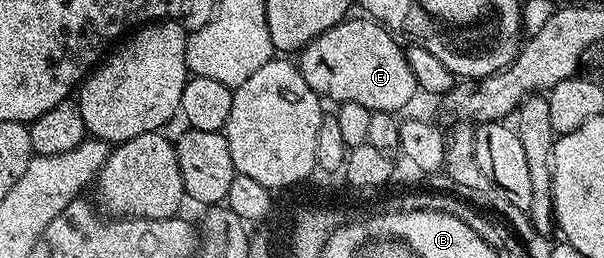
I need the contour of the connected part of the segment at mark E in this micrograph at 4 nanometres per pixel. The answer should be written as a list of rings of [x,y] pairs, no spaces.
[[[347,18],[310,41],[297,57],[298,71],[302,73],[304,82],[308,82],[308,86],[319,98],[325,98],[327,101],[328,99],[334,100],[335,105],[360,102],[360,106],[364,106],[371,113],[401,113],[401,108],[414,95],[419,95],[420,89],[416,82],[416,74],[412,74],[412,66],[408,66],[408,58],[403,45],[400,46],[394,41],[395,33],[376,20],[361,19]]]

